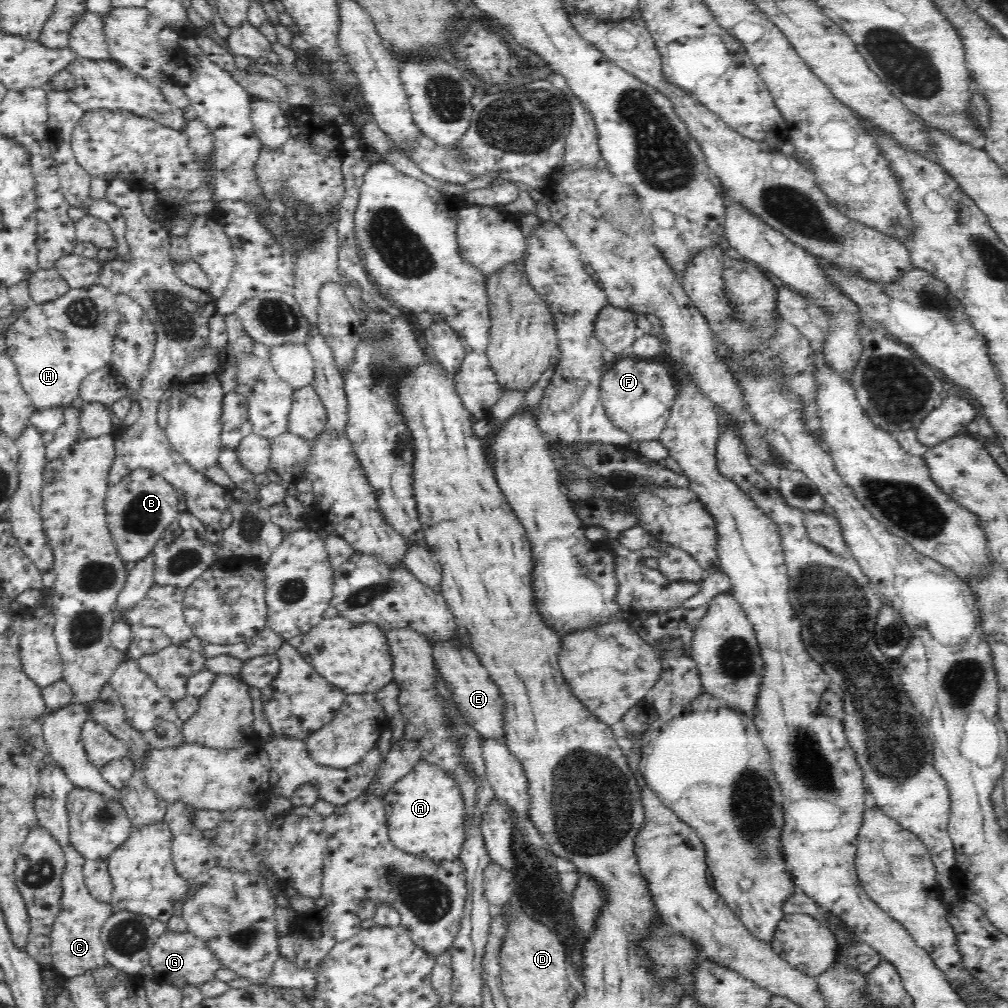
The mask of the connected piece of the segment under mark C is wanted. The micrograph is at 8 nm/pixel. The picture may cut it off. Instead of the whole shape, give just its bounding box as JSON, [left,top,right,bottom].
[51,843,115,980]

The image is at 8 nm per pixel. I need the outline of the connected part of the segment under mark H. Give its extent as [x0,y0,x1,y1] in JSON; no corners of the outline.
[5,285,116,410]

